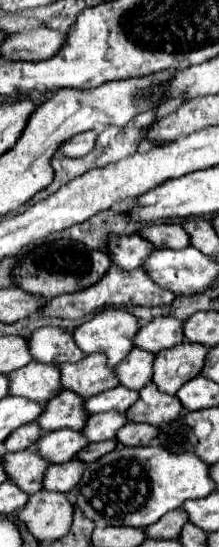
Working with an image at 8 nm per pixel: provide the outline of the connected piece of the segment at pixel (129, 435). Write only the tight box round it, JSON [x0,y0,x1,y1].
[116,422,160,446]

